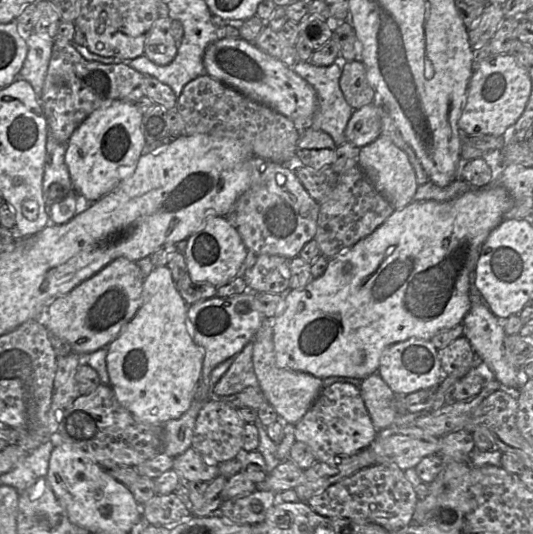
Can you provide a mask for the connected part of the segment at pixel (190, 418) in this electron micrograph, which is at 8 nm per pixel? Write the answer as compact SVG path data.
M194 401L178 419L167 421L163 427L164 452L174 458L191 448L197 416L206 401Z

